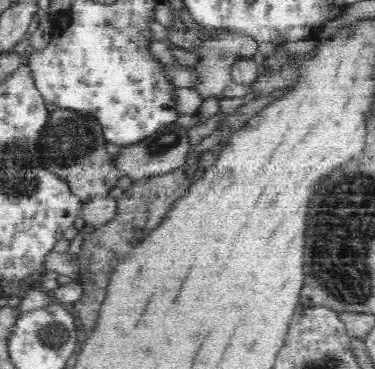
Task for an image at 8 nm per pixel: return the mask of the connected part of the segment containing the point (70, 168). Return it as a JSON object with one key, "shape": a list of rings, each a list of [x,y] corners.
{"shape":[[[54,108],[39,135],[38,144],[41,144],[38,151],[42,167],[66,180],[71,192],[82,203],[94,196],[105,196],[117,186],[119,173],[109,155],[103,129],[91,116],[63,108]]]}

